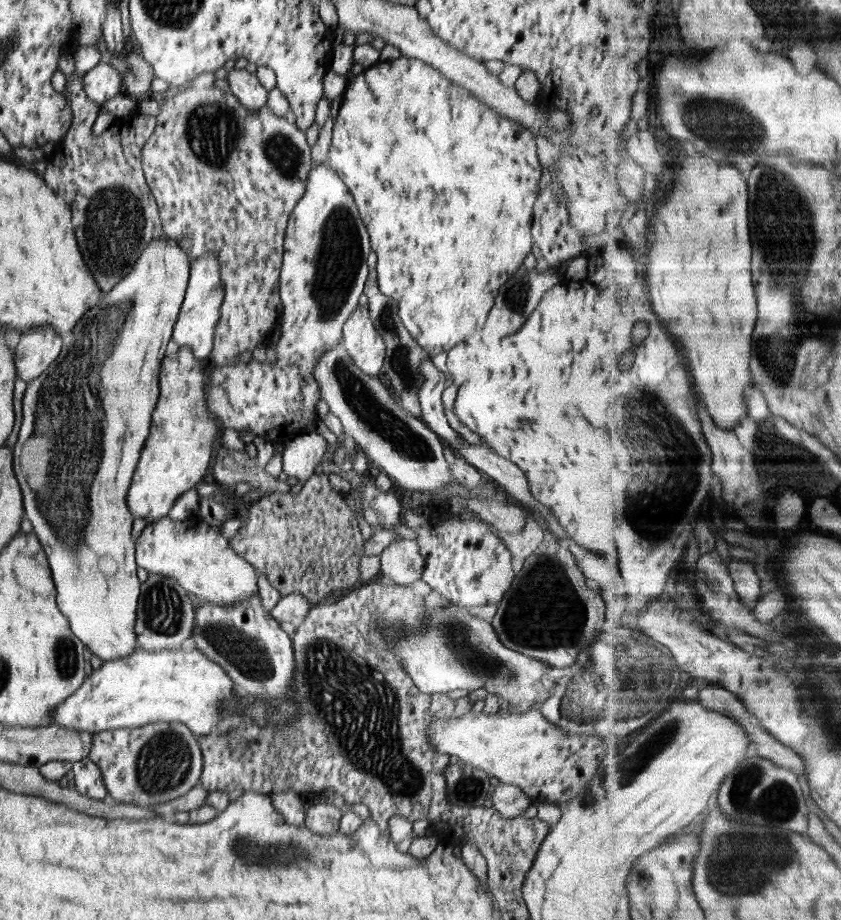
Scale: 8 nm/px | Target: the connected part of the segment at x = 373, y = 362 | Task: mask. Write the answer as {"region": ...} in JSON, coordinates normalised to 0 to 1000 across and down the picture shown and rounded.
{"region":[[[427,332],[408,352],[405,373],[433,407],[447,410],[453,405],[458,372],[440,348],[435,332]]]}

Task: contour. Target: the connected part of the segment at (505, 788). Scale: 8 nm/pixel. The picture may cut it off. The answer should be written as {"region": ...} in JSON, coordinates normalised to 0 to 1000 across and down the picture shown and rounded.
{"region":[[[595,851],[585,863],[585,876],[599,889],[608,890],[620,886],[625,878],[635,874],[618,855],[610,852]]]}

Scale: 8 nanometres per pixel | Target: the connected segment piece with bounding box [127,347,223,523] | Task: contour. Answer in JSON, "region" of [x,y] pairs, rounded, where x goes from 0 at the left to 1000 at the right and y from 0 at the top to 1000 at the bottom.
{"region":[[[214,377],[207,387],[196,387],[190,399],[190,430],[181,449],[180,468],[171,482],[163,510],[159,512],[151,535],[151,549],[161,563],[171,563],[175,568],[200,561],[209,542],[222,533],[241,524],[243,515],[252,501],[252,491],[264,473],[257,452],[250,448],[244,429],[244,415],[249,413],[249,391],[233,389],[227,378]]]}

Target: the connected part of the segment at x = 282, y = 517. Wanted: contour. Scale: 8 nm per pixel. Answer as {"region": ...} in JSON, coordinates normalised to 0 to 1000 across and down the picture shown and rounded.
{"region":[[[383,510],[369,518],[357,536],[347,539],[342,536],[326,535],[309,540],[298,547],[290,571],[276,586],[271,586],[276,596],[290,609],[294,609],[307,625],[315,624],[321,635],[335,649],[347,645],[363,648],[371,659],[385,654],[400,641],[409,641],[423,635],[428,628],[428,610],[433,585],[426,573],[421,557],[411,547],[410,537],[400,534],[390,521],[390,512]]]}

